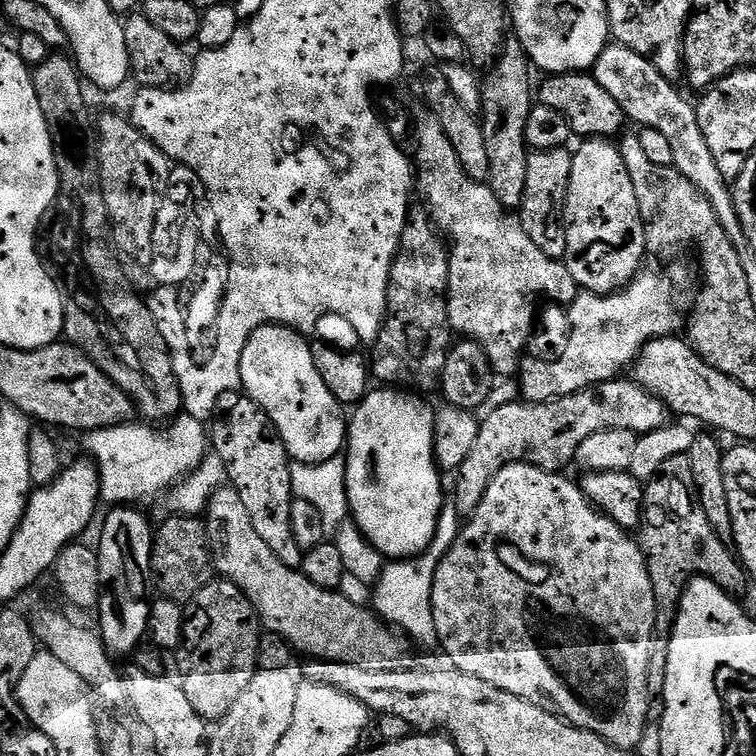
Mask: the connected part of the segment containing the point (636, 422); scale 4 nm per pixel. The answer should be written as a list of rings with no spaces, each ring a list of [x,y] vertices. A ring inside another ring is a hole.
[[[631,378],[607,380],[541,404],[497,404],[492,410],[488,417],[480,420],[478,440],[454,476],[454,507],[460,514],[471,514],[476,509],[494,474],[507,464],[533,464],[548,472],[560,472],[568,463],[573,463],[576,451],[590,434],[611,428],[625,428],[643,434],[663,428],[670,420],[670,413],[662,401]]]

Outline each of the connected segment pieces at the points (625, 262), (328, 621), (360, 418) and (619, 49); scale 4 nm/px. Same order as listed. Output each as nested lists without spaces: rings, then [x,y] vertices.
[[[588,138],[583,141],[580,149],[572,152],[572,165],[570,166],[570,182],[568,183],[568,197],[564,203],[564,229],[566,230],[566,254],[563,262],[570,270],[574,278],[577,289],[586,292],[598,292],[607,294],[609,292],[618,292],[637,272],[641,271],[640,262],[646,257],[646,245],[644,242],[644,223],[642,214],[638,210],[638,198],[634,194],[634,182],[630,182],[630,174],[626,162],[622,162],[622,154],[619,147],[608,138]]]
[[[225,486],[217,490],[213,496],[208,500],[206,511],[203,513],[202,519],[204,521],[204,528],[208,531],[208,553],[212,556],[213,569],[223,579],[234,582],[238,587],[244,591],[246,598],[256,607],[256,614],[260,617],[263,627],[270,632],[277,632],[282,638],[286,638],[293,649],[304,652],[309,652],[309,657],[318,660],[333,660],[334,662],[346,662],[354,666],[362,666],[366,670],[398,670],[405,667],[409,663],[408,660],[408,644],[410,645],[409,637],[405,636],[403,632],[397,630],[395,627],[389,626],[385,621],[381,620],[376,615],[371,607],[363,608],[360,604],[355,604],[348,596],[343,596],[343,591],[333,590],[331,588],[323,588],[322,586],[314,586],[314,582],[310,582],[310,578],[306,578],[304,573],[286,566],[278,558],[274,558],[274,550],[270,550],[270,546],[266,546],[266,542],[262,542],[262,537],[258,535],[258,530],[254,530],[254,522],[250,522],[250,513],[246,511],[246,506],[242,503],[242,498],[238,498],[238,494],[231,486]]]
[[[376,386],[364,395],[363,400],[351,409],[350,419],[346,424],[346,494],[348,495],[348,510],[351,519],[359,526],[360,533],[366,537],[369,544],[386,558],[411,558],[427,551],[436,533],[436,526],[440,521],[440,511],[446,506],[444,488],[440,485],[441,469],[436,467],[434,454],[434,418],[436,413],[433,405],[428,405],[423,395],[412,390],[401,390],[396,386]]]
[[[609,43],[596,59],[594,75],[602,90],[609,92],[614,102],[622,106],[625,117],[631,123],[633,120],[640,128],[658,130],[670,141],[674,167],[690,178],[690,182],[694,182],[702,194],[706,194],[714,214],[718,214],[718,222],[731,238],[732,245],[739,250],[747,249],[748,243],[738,222],[738,210],[734,210],[732,189],[729,181],[724,180],[719,173],[714,156],[710,154],[710,146],[706,146],[706,138],[702,138],[702,126],[698,126],[698,114],[693,101],[688,101],[676,89],[677,85],[652,65],[651,59],[643,51],[629,48],[627,44]]]

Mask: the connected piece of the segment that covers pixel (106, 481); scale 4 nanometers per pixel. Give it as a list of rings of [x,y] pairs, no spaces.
[[[181,411],[167,426],[129,422],[113,428],[94,428],[83,437],[84,448],[100,476],[100,500],[108,506],[132,506],[135,500],[167,493],[177,482],[197,468],[210,448],[210,432],[205,421]]]

